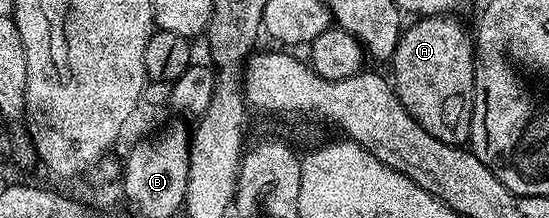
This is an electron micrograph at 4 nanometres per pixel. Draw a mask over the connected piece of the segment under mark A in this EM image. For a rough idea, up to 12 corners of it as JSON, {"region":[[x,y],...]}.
{"region":[[420,16],[390,59],[398,100],[442,144],[472,136],[476,51]]}

